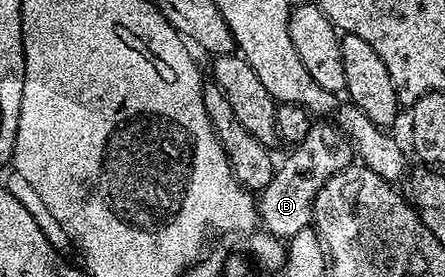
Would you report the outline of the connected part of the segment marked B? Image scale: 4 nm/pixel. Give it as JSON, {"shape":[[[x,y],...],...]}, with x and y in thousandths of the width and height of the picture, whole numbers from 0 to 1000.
{"shape":[[[710,440],[694,451],[688,498],[663,523],[654,549],[613,617],[600,671],[580,708],[580,794],[591,834],[627,866],[645,866],[699,812],[701,744],[715,686],[755,625],[796,585],[791,527],[771,477],[748,444]]]}

